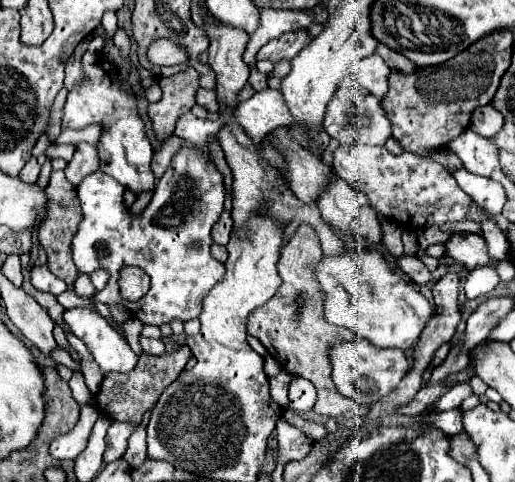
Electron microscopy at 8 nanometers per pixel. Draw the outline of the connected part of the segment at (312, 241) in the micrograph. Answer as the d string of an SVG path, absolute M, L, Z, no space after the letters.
M312 225L298 227L292 239L280 251L278 273L282 285L270 301L266 301L262 307L256 307L248 315L248 333L256 337L268 349L268 353L272 353L272 357L282 365L282 369L314 383L314 387L318 389L318 401L314 405L316 413L328 417L342 417L354 407L354 401L350 397L340 395L336 385L332 383L328 349L334 343L356 339L356 333L346 327L338 327L324 321L322 289L316 281L312 283L312 269L308 267L320 255L322 255L320 239L314 227Z

